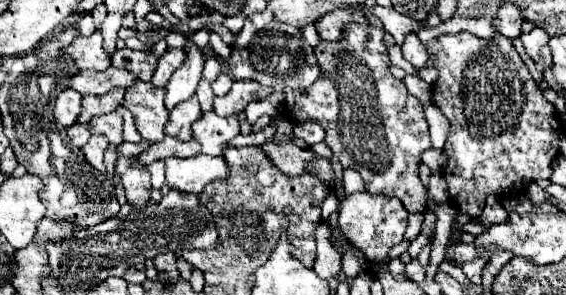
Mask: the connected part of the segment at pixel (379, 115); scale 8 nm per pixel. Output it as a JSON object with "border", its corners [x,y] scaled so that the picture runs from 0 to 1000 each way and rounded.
{"border":[[[618,81],[608,108],[604,142],[565,142],[558,163],[562,224],[569,237],[565,264],[544,305],[505,305],[502,380],[516,414],[562,407],[576,441],[576,488],[597,529],[604,563],[618,563],[636,583],[643,631],[657,658],[700,664],[724,725],[739,725],[753,712],[756,658],[739,597],[739,542],[749,508],[760,502],[756,420],[749,393],[749,366],[739,332],[731,332],[710,271],[689,251],[689,197],[682,156],[675,142],[675,95],[661,81]]]}

